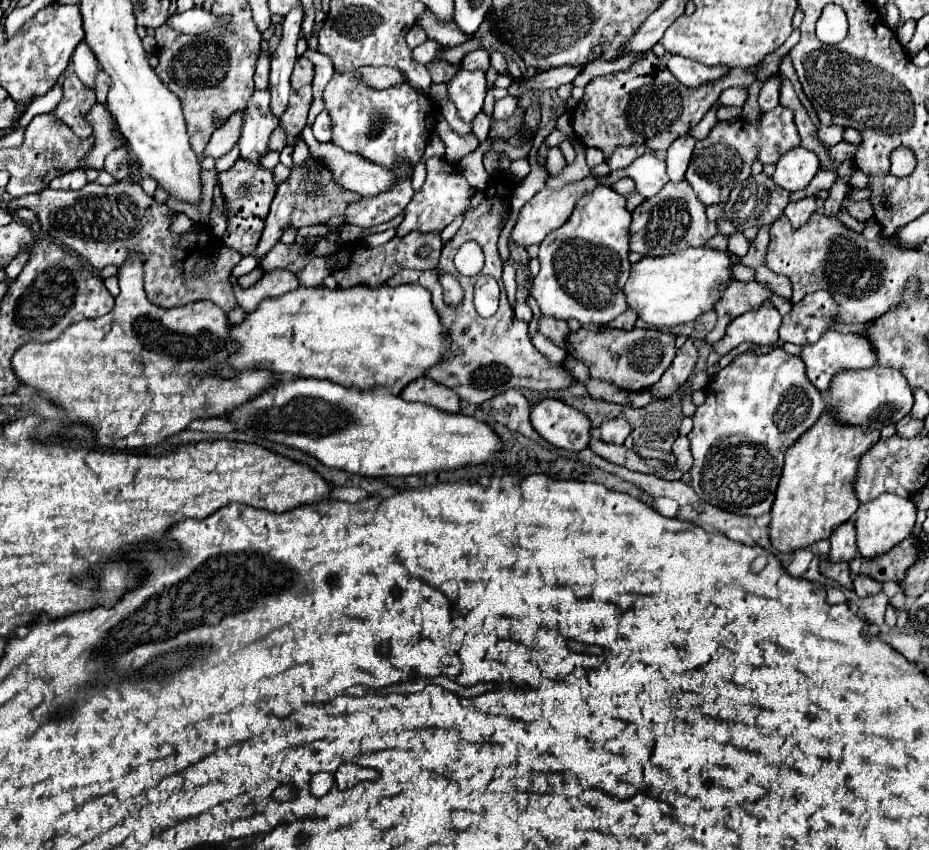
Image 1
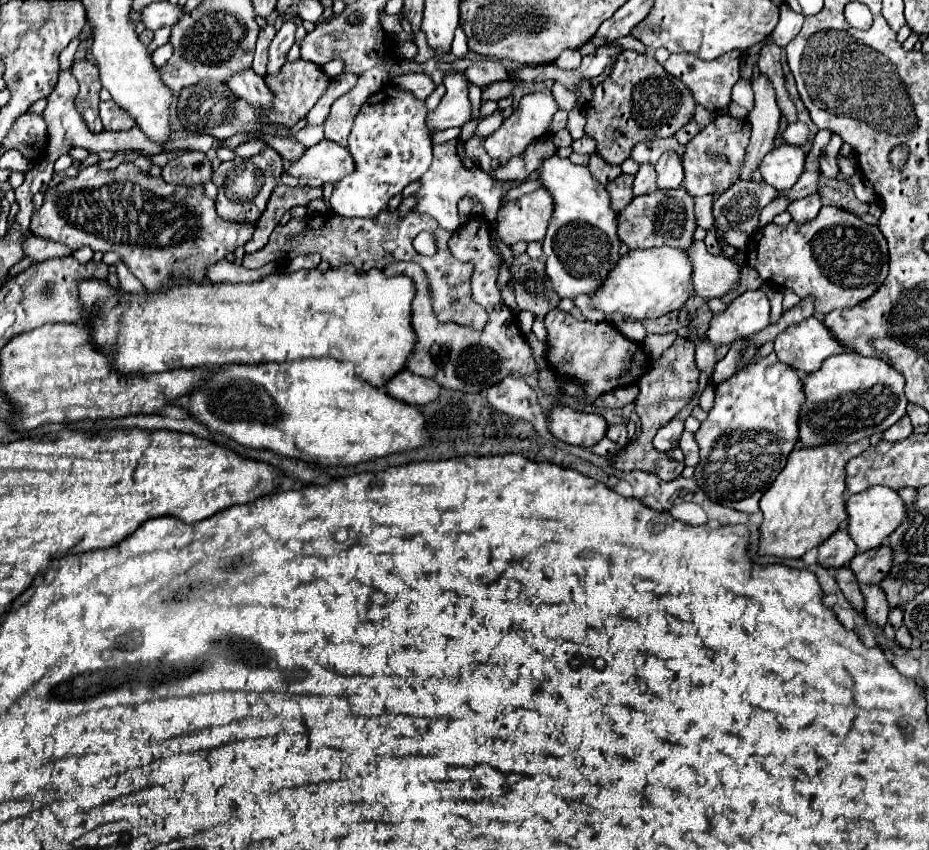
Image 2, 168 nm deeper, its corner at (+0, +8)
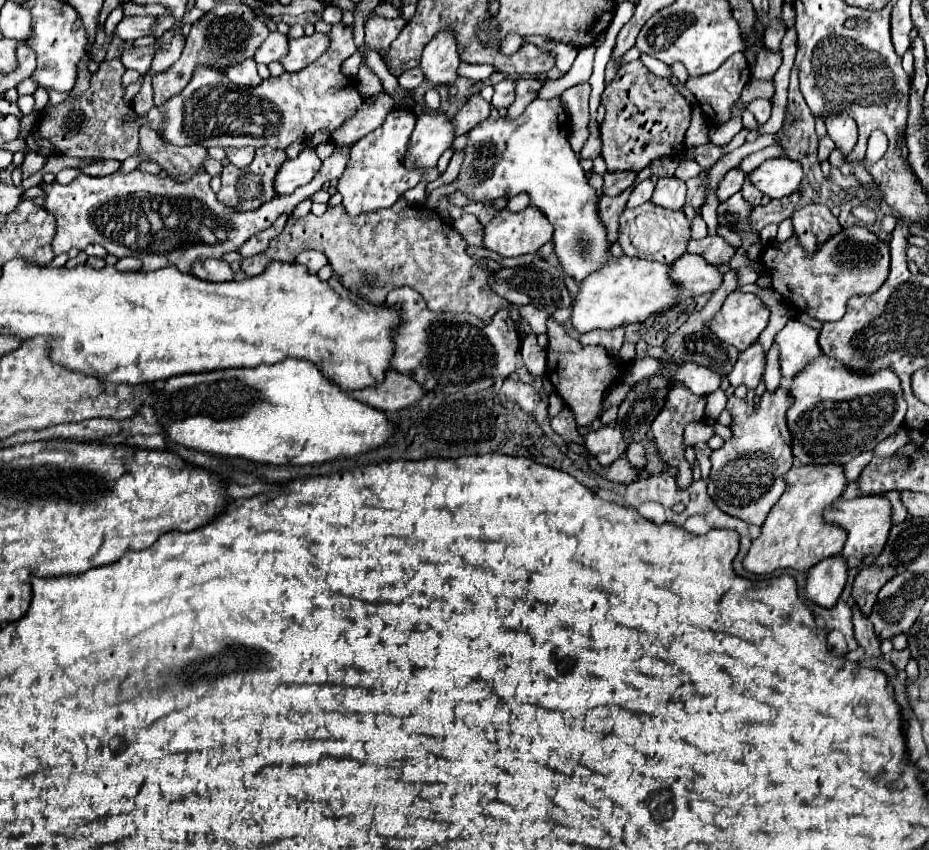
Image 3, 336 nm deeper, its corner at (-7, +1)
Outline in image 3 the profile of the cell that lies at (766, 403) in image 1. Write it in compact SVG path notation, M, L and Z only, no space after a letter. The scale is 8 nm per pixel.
M778 388L774 394L764 392L758 410L754 410L754 404L736 396L728 398L726 408L732 414L734 436L720 450L712 452L712 472L708 478L708 494L722 512L748 524L762 526L770 508L782 496L782 476L792 468L792 436L786 424L790 402L792 398L784 388Z

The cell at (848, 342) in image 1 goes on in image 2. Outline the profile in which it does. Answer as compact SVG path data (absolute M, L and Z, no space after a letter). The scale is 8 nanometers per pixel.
M815 317L787 327L775 339L777 357L801 373L813 373L821 367L823 359L847 351L849 349L829 333L827 325Z

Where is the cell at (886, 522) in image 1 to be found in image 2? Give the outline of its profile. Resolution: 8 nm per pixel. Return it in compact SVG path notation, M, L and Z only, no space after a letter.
M869 487L867 491L861 491L857 495L847 497L847 515L849 515L849 535L857 543L857 551L863 553L867 549L879 547L899 523L903 523L903 517L907 517L905 501L899 497L899 493L891 487Z

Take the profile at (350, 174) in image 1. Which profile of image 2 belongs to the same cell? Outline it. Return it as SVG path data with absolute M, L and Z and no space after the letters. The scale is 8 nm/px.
M323 139L317 145L309 147L305 155L297 161L287 165L287 173L293 177L319 177L323 183L339 183L343 175L355 171L355 161L347 147Z

